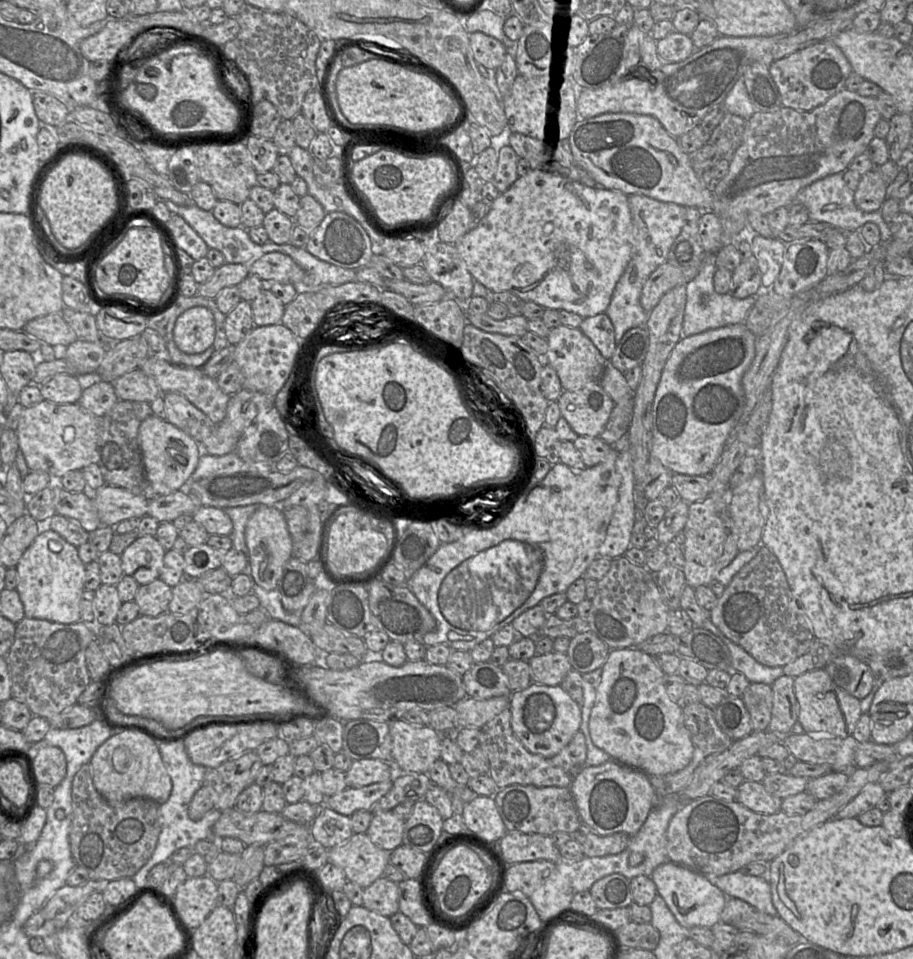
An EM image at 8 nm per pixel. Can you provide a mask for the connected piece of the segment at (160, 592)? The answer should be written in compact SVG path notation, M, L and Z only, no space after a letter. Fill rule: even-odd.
M157 578L139 586L134 602L137 603L142 616L157 617L168 612L171 599L172 587Z

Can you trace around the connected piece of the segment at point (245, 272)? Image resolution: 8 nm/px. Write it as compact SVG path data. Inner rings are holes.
M225 263L215 268L212 277L199 284L198 295L215 298L225 287L238 286L249 275L249 265L241 263Z

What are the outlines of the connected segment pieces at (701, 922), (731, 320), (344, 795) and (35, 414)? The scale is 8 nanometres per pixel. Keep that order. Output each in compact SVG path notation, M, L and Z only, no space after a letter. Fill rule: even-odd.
M667 861L653 871L651 879L656 885L657 894L664 899L676 920L686 930L694 927L712 928L721 921L721 913L726 905L728 898L703 874Z
M706 259L694 279L686 283L686 304L684 310L682 336L691 336L710 329L744 323L745 318L755 303L755 296L736 298L730 293L720 294L714 289L713 278L717 266L712 259Z
M392 780L371 784L361 788L347 787L345 790L325 799L324 806L350 817L359 810L369 811L372 806L392 787Z
M43 399L25 407L15 430L19 450L30 471L44 471L57 481L73 470L83 470L96 463L99 441L99 418L78 403L55 403Z

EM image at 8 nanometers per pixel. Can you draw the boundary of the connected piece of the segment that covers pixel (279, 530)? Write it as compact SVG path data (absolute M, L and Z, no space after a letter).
M279 505L259 506L250 516L245 529L248 551L247 567L243 573L251 576L255 585L265 590L276 589L284 565L293 556L293 544L283 509Z

